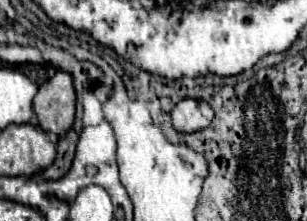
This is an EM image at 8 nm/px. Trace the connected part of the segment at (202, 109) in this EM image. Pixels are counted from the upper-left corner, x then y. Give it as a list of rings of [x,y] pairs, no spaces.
[[[184,98],[172,108],[172,124],[178,132],[194,132],[206,128],[214,118],[214,110],[208,102],[196,98]]]

